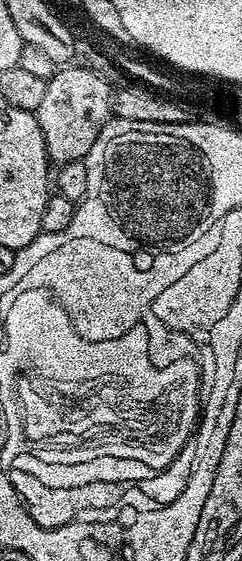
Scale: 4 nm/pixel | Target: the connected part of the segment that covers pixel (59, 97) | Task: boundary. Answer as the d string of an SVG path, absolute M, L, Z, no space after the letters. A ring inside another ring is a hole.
M64 65L52 74L42 105L38 105L34 114L46 141L46 153L53 164L87 157L90 145L98 141L98 133L102 133L112 115L112 93L110 84L88 69Z

